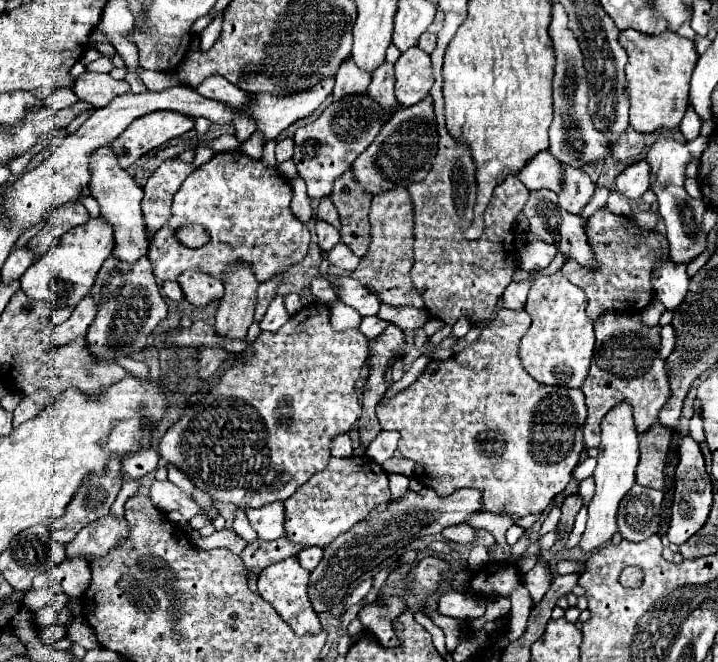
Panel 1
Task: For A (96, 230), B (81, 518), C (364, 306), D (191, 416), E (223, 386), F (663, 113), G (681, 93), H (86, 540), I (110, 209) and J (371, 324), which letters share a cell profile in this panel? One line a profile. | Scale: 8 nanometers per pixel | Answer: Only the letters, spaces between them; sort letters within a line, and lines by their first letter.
A
B
C
D E
F G
H
I
J

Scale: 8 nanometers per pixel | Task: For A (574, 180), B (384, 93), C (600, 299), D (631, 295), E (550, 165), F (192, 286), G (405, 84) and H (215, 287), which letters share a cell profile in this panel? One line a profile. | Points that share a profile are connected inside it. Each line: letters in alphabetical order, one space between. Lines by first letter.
A
B
C D
E
F H
G

